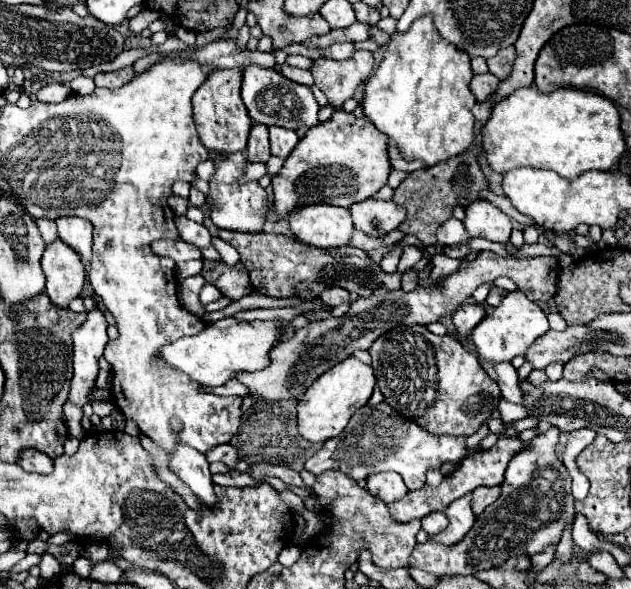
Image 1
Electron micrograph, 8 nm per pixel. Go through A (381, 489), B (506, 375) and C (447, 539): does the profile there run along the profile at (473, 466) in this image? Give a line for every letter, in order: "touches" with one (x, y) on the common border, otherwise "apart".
A: touches (400, 498)
B: apart
C: touches (457, 499)

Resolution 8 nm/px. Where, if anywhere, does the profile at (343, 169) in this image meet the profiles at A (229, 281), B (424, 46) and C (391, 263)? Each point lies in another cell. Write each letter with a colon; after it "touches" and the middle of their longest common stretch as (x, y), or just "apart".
A: apart
B: touches (376, 127)
C: apart

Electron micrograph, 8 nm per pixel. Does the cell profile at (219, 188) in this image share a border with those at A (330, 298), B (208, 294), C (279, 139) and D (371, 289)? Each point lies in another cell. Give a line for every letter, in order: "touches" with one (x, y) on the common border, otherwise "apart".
A: apart
B: apart
C: apart
D: touches (241, 231)

